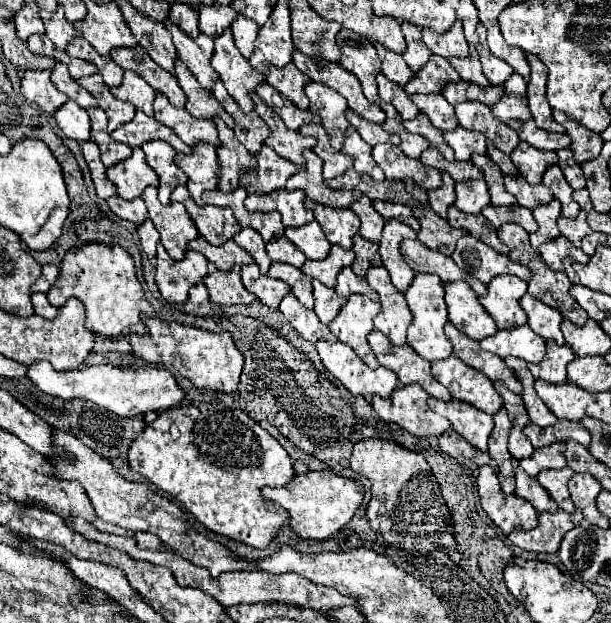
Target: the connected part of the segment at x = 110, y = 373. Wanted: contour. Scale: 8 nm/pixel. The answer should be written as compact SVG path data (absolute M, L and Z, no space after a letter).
M39 360L27 366L27 378L45 394L61 398L61 400L91 400L97 406L115 412L117 416L139 416L149 410L163 412L179 402L183 402L185 392L177 386L171 372L163 368L143 366L143 368L117 368L117 366L83 366L67 372L57 372L49 362Z

